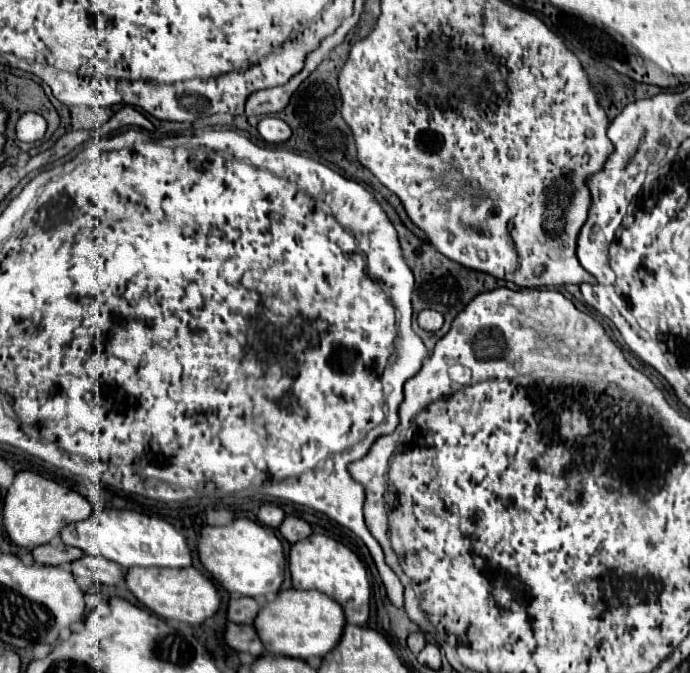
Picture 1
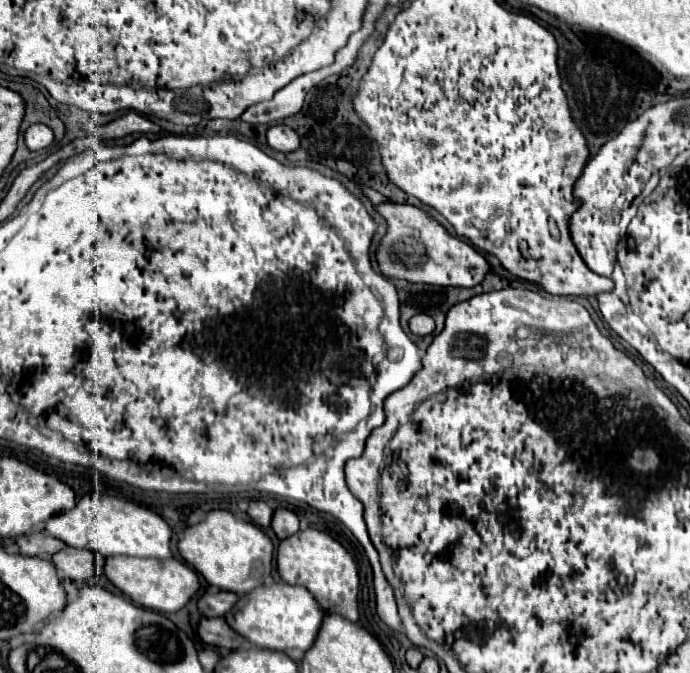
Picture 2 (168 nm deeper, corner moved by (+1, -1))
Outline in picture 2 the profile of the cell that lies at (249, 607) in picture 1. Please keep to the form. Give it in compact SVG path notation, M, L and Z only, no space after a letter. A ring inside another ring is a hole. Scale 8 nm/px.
M212 591L200 597L198 609L206 617L224 617L228 611L232 611L232 607L236 607L236 603L238 603L238 595L230 591Z

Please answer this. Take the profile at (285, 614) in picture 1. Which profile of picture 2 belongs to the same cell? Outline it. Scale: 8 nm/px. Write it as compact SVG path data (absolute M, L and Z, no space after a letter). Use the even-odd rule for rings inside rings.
M272 583L262 585L258 591L250 591L234 613L226 615L230 627L234 627L242 637L246 637L254 647L272 649L272 651L286 651L286 649L302 649L308 651L324 621L324 611L320 603L312 597L306 587L288 585L288 583Z

